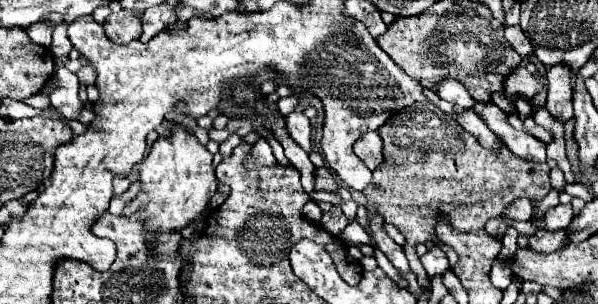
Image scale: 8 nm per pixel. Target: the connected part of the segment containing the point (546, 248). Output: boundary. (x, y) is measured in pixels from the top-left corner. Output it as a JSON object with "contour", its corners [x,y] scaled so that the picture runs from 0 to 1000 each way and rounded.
{"contour":[[[900,753],[896,773],[890,773],[883,786],[883,819],[890,826],[903,826],[903,832],[923,832],[923,826],[933,826],[940,813],[946,813],[946,760],[930,760],[930,766],[920,766],[920,760],[910,760],[910,753]]]}

